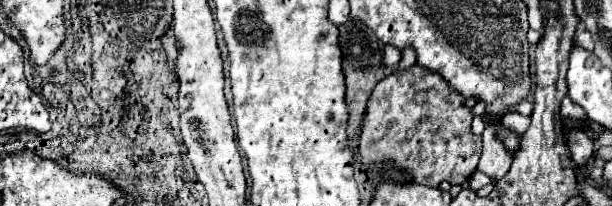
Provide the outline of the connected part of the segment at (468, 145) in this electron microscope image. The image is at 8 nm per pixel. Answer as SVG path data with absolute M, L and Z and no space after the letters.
M412 65L404 71L394 71L384 77L372 91L368 101L368 113L364 117L364 129L360 137L360 157L366 167L378 165L384 159L392 159L392 163L404 169L414 183L422 183L428 187L438 187L442 181L450 185L462 185L472 177L476 165L482 155L482 137L474 135L470 129L472 109L464 105L464 97L456 93L444 77L436 71L424 69L420 65Z

